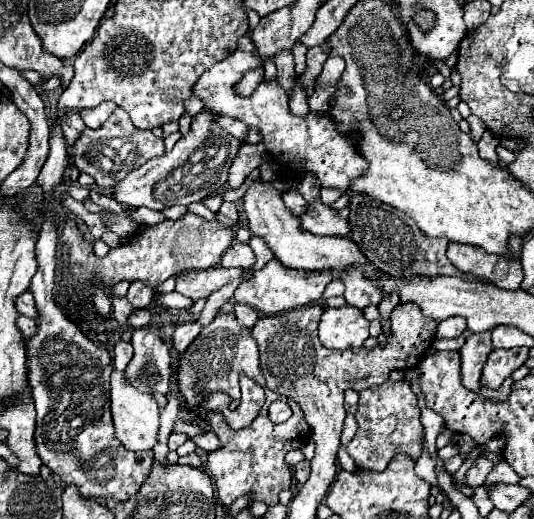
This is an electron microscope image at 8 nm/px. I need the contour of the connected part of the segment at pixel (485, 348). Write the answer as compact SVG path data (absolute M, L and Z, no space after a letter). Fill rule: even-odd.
M490 330L482 334L470 334L460 350L462 356L462 384L478 392L480 388L480 376L484 368L484 360L488 358L488 352L492 350L492 340L490 340Z

